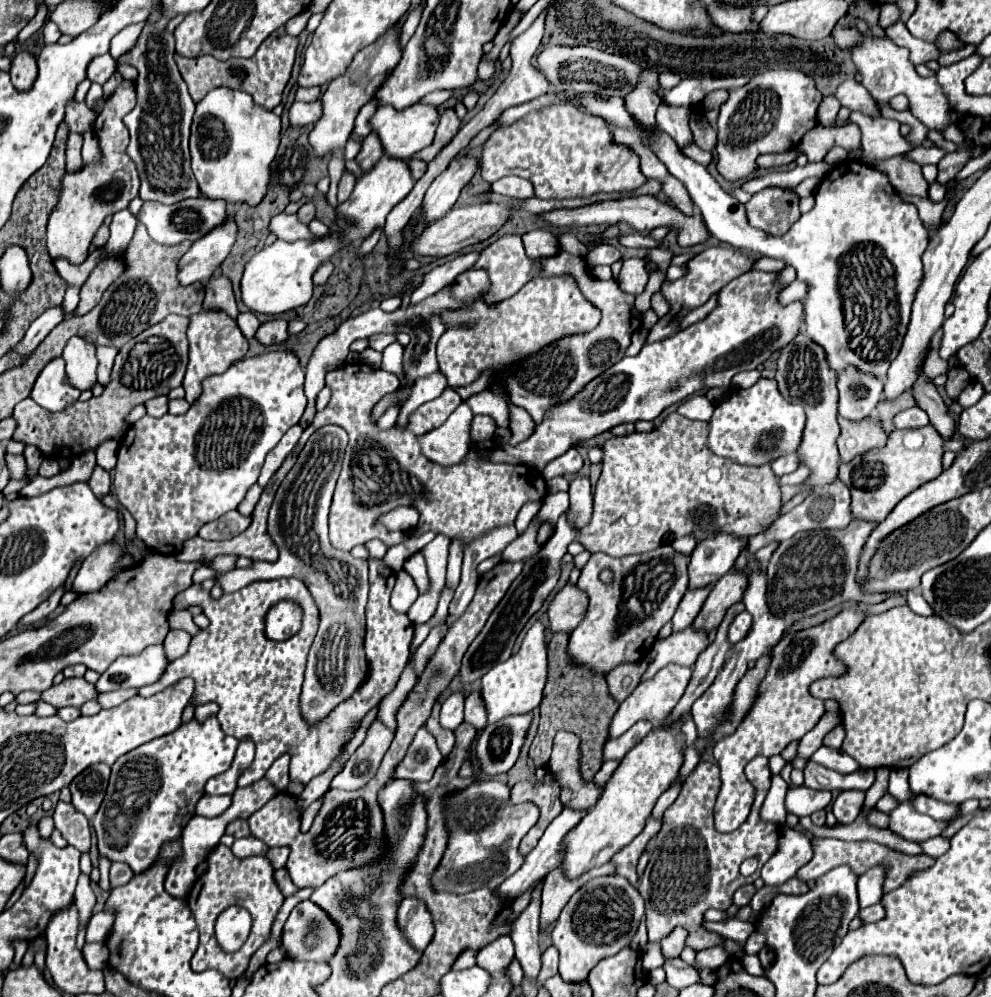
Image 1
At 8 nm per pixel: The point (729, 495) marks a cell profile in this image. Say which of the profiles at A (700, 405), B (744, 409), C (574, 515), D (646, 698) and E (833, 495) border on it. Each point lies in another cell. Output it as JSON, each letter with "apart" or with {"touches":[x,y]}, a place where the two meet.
{"A":{"touches":[691,419]},"B":{"touches":[728,457]},"C":{"touches":[591,513]},"D":"apart","E":{"touches":[766,529]}}

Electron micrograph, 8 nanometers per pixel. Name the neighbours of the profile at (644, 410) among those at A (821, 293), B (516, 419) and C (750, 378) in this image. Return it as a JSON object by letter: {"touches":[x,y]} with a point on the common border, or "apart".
{"A":{"touches":[803,315]},"B":{"touches":[522,441]},"C":{"touches":[738,373]}}

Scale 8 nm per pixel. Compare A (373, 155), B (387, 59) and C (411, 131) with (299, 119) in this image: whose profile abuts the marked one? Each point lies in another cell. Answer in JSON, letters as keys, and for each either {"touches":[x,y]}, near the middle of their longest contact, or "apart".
{"A":"apart","B":{"touches":[322,109]},"C":"apart"}

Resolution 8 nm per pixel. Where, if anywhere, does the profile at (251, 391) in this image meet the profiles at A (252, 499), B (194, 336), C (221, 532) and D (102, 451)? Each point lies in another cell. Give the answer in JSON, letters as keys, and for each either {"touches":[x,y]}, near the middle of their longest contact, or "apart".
{"A":{"touches":[245,495]},"B":{"touches":[214,375]},"C":{"touches":[215,519]},"D":{"touches":[116,453]}}

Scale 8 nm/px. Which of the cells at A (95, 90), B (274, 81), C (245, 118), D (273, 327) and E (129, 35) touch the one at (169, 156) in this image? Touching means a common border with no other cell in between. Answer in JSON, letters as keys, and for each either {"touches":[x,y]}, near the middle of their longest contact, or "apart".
{"A":"apart","B":{"touches":[183,79]},"C":{"touches":[190,153]},"D":"apart","E":{"touches":[139,36]}}

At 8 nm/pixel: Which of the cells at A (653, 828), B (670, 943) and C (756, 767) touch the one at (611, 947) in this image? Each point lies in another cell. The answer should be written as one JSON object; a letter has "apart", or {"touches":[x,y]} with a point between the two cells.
{"A":{"touches":[627,879]},"B":"apart","C":{"touches":[642,898]}}

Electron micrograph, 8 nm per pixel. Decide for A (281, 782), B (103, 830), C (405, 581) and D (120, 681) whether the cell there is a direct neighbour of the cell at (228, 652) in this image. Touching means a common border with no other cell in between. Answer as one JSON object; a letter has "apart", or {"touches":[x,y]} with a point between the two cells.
{"A":{"touches":[289,767]},"B":{"touches":[223,731]},"C":{"touches":[391,595]},"D":{"touches":[158,679]}}

